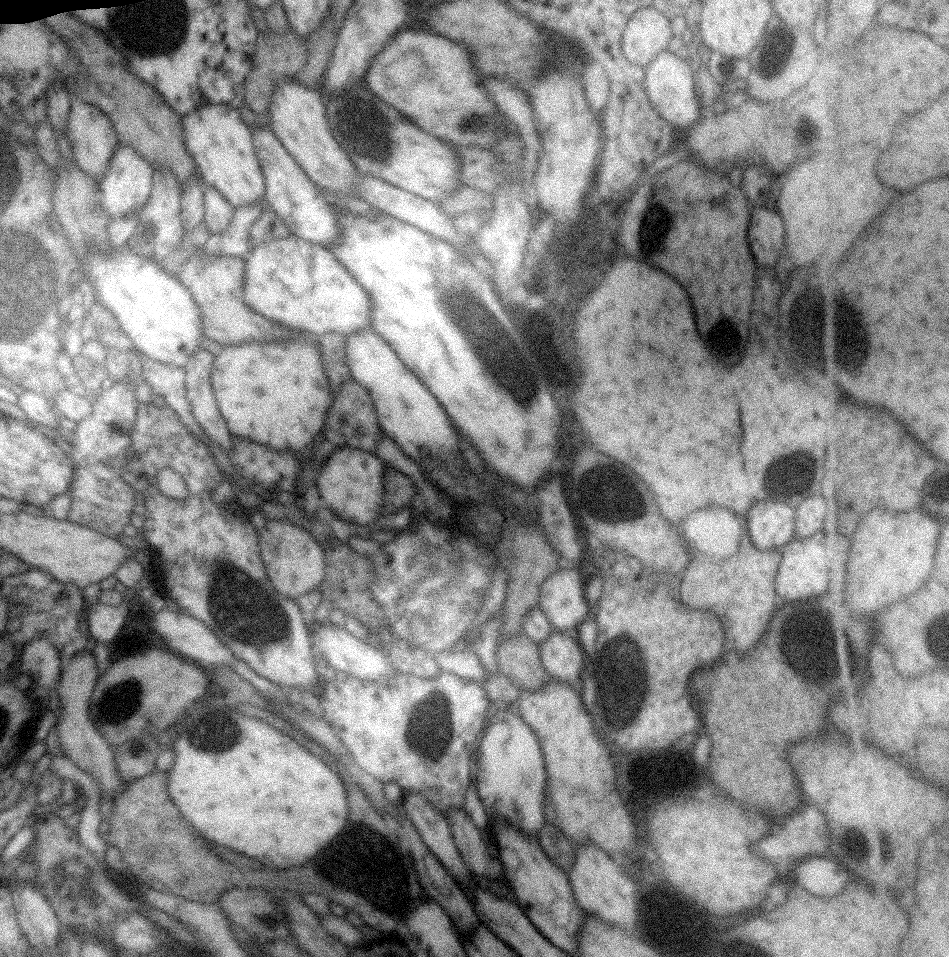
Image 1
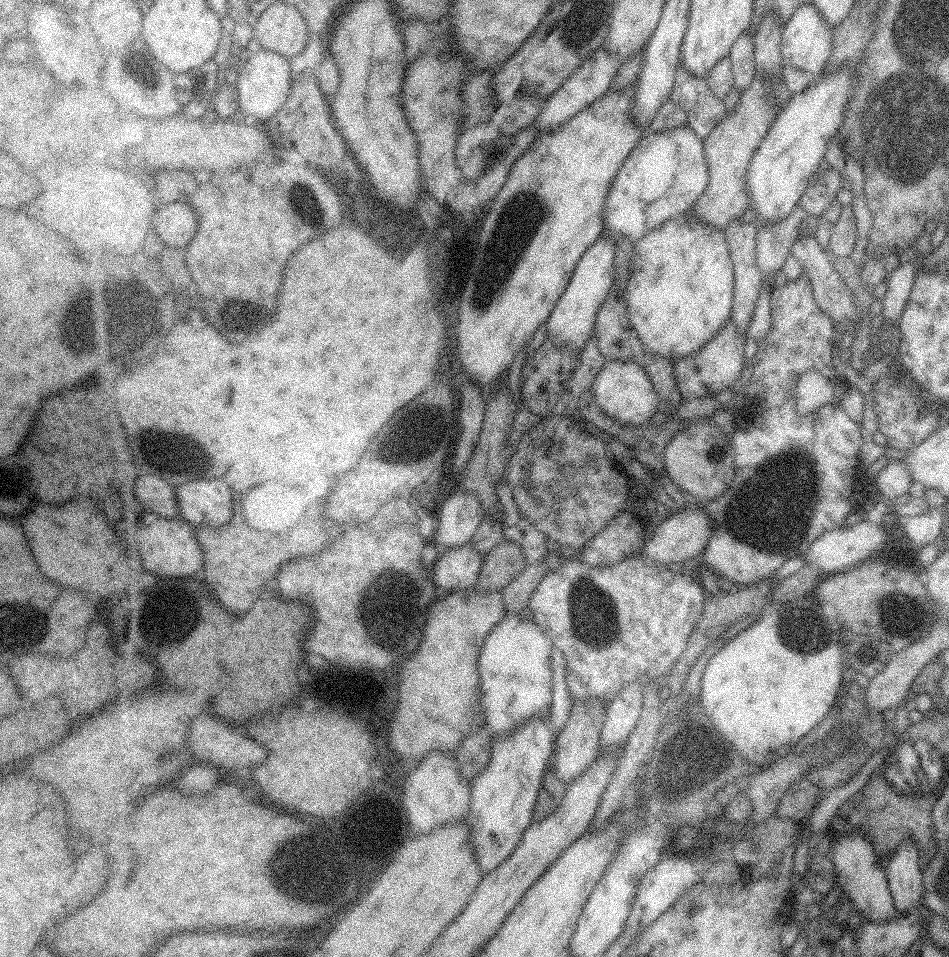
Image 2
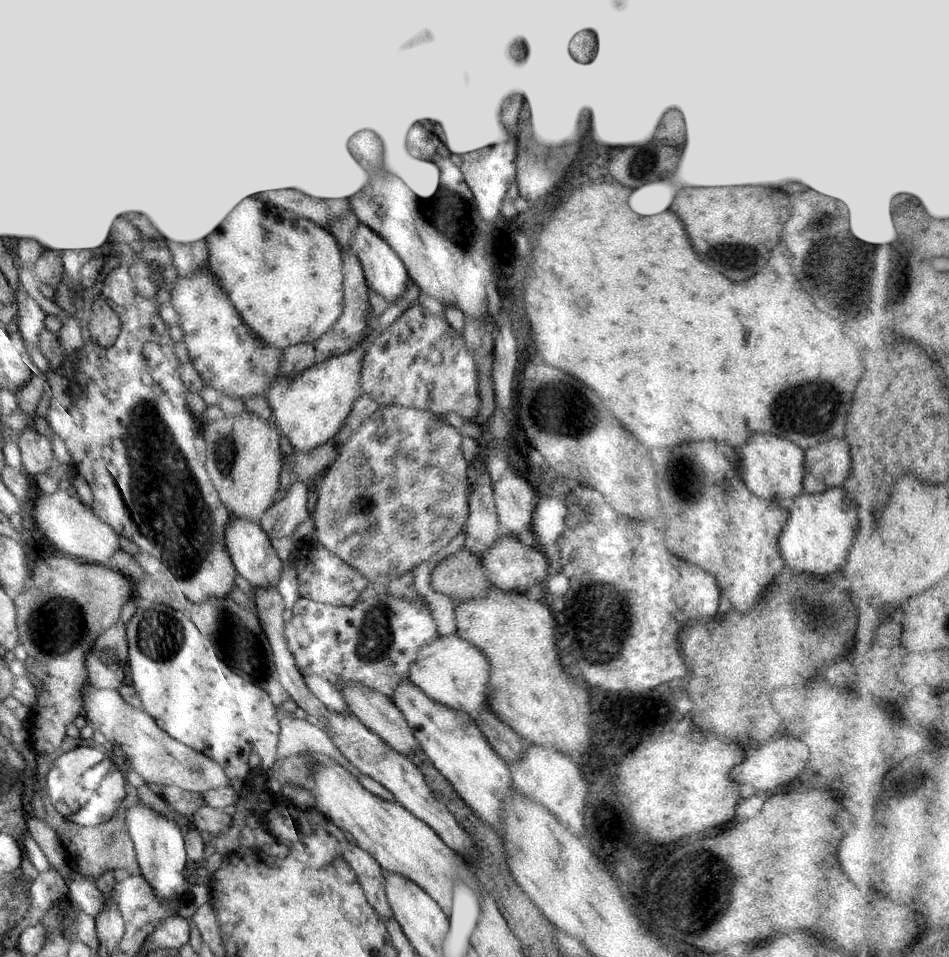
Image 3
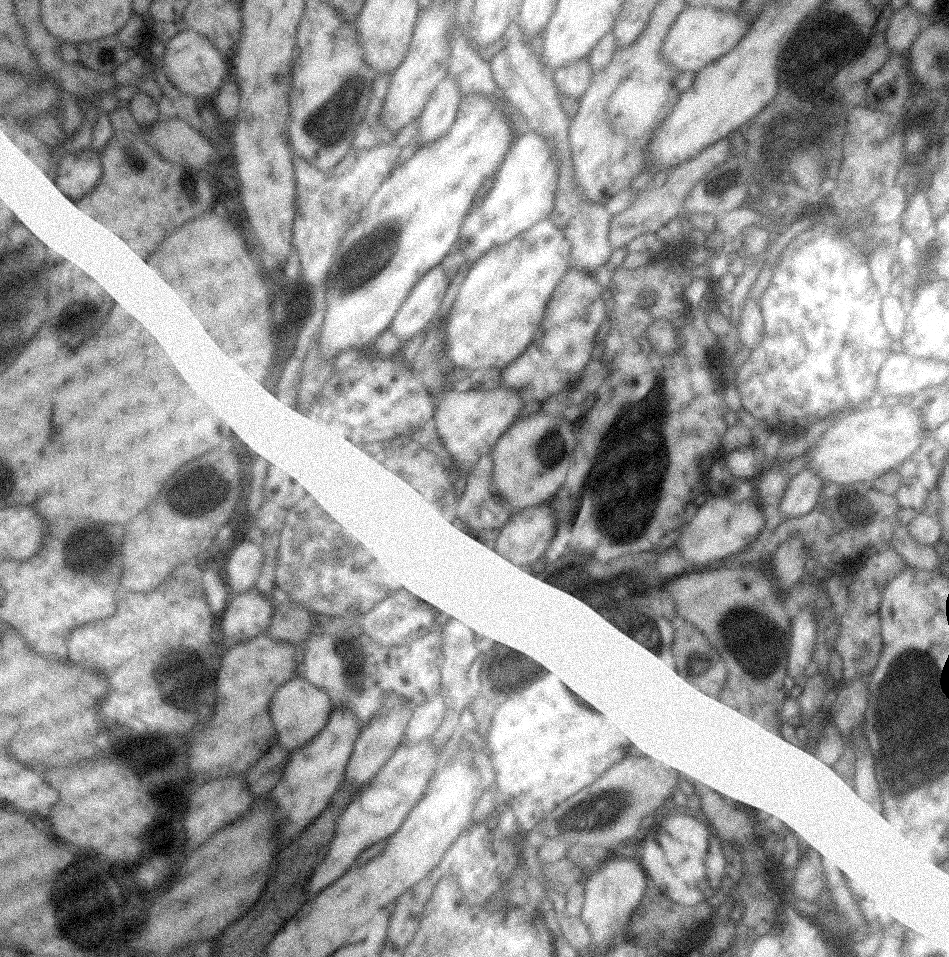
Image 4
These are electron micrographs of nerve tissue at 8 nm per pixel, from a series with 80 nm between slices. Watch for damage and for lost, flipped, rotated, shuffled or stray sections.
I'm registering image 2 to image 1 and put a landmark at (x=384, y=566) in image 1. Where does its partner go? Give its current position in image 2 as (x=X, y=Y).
(x=605, y=468)

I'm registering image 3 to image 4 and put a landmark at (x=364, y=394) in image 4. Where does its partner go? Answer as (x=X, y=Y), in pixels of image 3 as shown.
(x=427, y=341)

